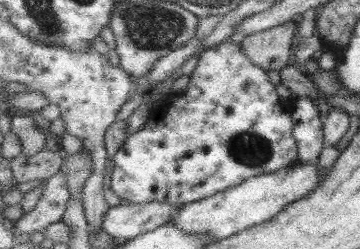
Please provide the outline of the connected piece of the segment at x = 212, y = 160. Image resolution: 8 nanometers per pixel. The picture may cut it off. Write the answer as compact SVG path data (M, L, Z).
M226 40L216 47L210 48L200 53L198 62L192 70L189 85L186 91L179 94L177 100L173 100L170 104L165 104L165 108L161 112L153 112L155 116L144 123L142 127L134 134L127 136L123 142L123 146L119 148L113 156L113 171L110 175L110 189L118 198L128 201L129 203L145 204L145 203L171 203L173 205L185 205L202 199L213 197L218 193L235 186L241 185L244 181L254 176L262 174L271 174L280 169L289 169L293 167L295 162L299 161L295 140L291 136L291 120L289 120L290 112L285 110L281 98L273 92L271 82L265 76L266 71L262 66L257 66L249 55L243 50L241 45L237 45L234 41Z

